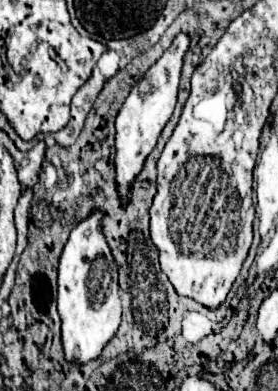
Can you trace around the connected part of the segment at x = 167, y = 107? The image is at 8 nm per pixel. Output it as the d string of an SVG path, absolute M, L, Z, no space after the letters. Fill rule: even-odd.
M179 35L175 37L173 45L163 53L163 57L145 73L145 77L133 87L129 97L125 99L123 107L117 113L117 135L115 135L115 183L119 189L119 199L123 205L131 201L131 185L135 177L141 173L145 159L153 151L163 127L167 125L169 117L173 115L175 103L177 103L177 91L179 91L179 75L183 65L183 55L189 47L189 37Z

